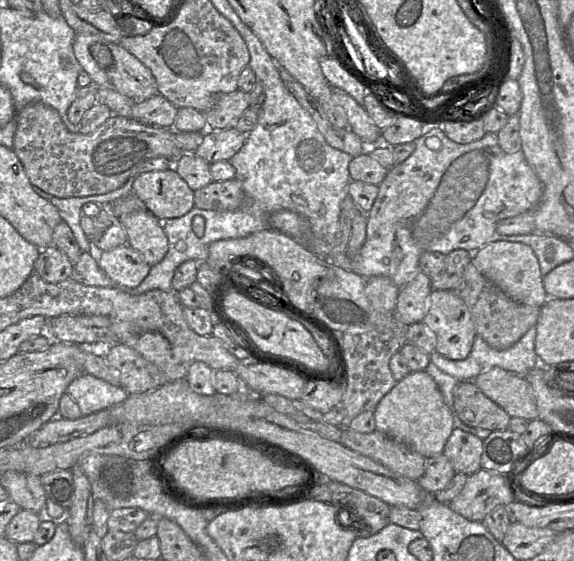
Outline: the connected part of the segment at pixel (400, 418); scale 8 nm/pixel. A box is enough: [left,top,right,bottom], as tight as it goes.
[375,371,454,458]

